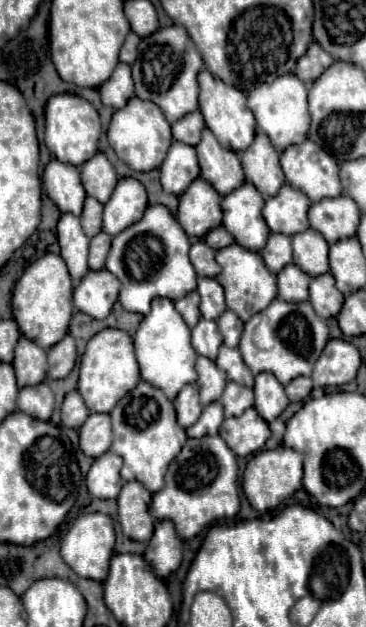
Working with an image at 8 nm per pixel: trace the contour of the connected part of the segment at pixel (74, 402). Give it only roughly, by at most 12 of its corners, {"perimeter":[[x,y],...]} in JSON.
{"perimeter":[[78,391],[62,403],[62,425],[78,429],[90,411]]}

